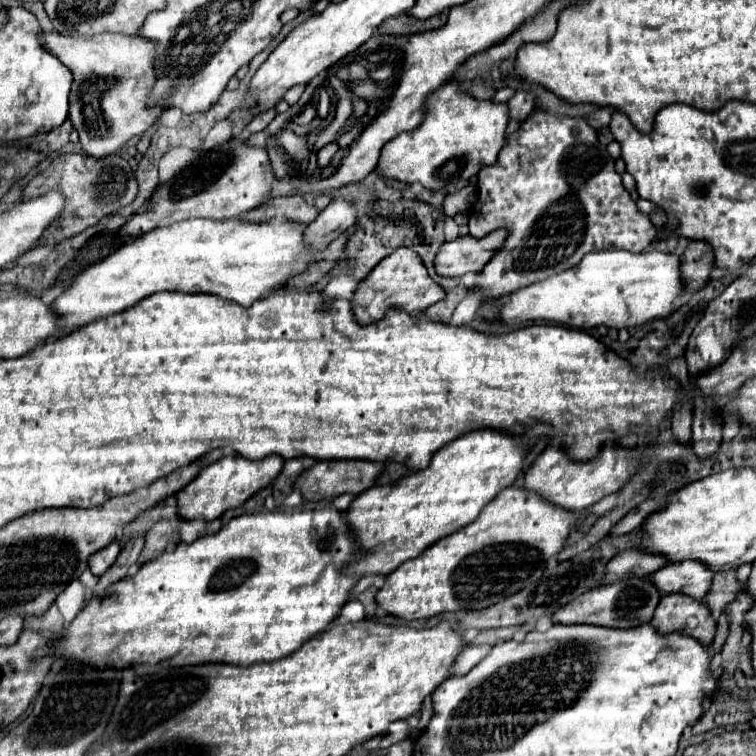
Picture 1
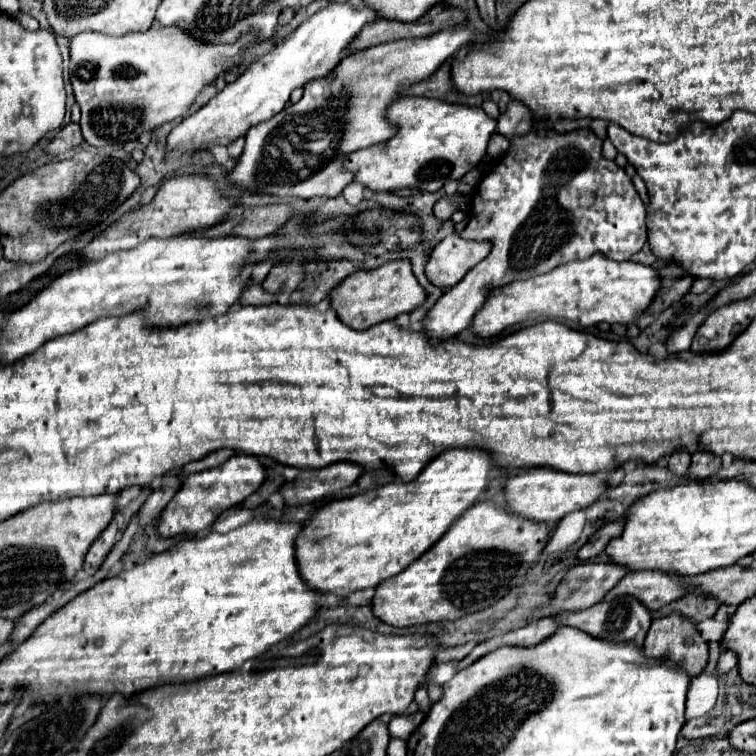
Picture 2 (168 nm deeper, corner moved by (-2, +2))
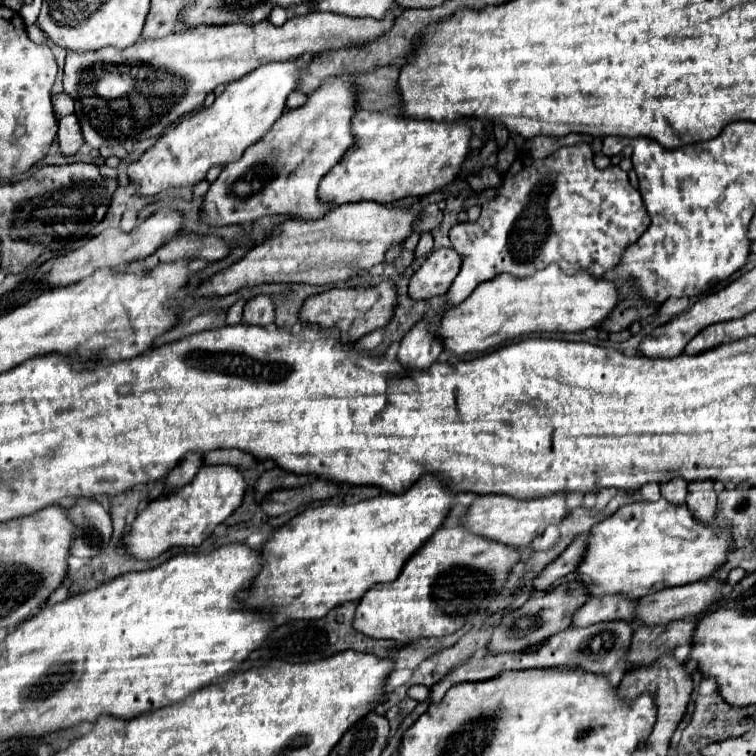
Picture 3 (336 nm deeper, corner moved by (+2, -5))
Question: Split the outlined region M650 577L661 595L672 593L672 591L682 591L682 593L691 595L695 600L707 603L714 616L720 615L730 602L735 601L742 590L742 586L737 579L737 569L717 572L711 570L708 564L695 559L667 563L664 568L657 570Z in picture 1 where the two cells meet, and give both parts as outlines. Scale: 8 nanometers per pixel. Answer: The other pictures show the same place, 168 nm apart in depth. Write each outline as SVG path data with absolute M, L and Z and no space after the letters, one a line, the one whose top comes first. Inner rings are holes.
M695 559L667 563L664 568L650 575L661 595L682 591L695 600L702 601L714 585L715 571L708 564Z
M737 569L715 571L714 585L702 601L710 606L714 616L718 616L730 602L735 601L741 590L742 586L737 579Z

